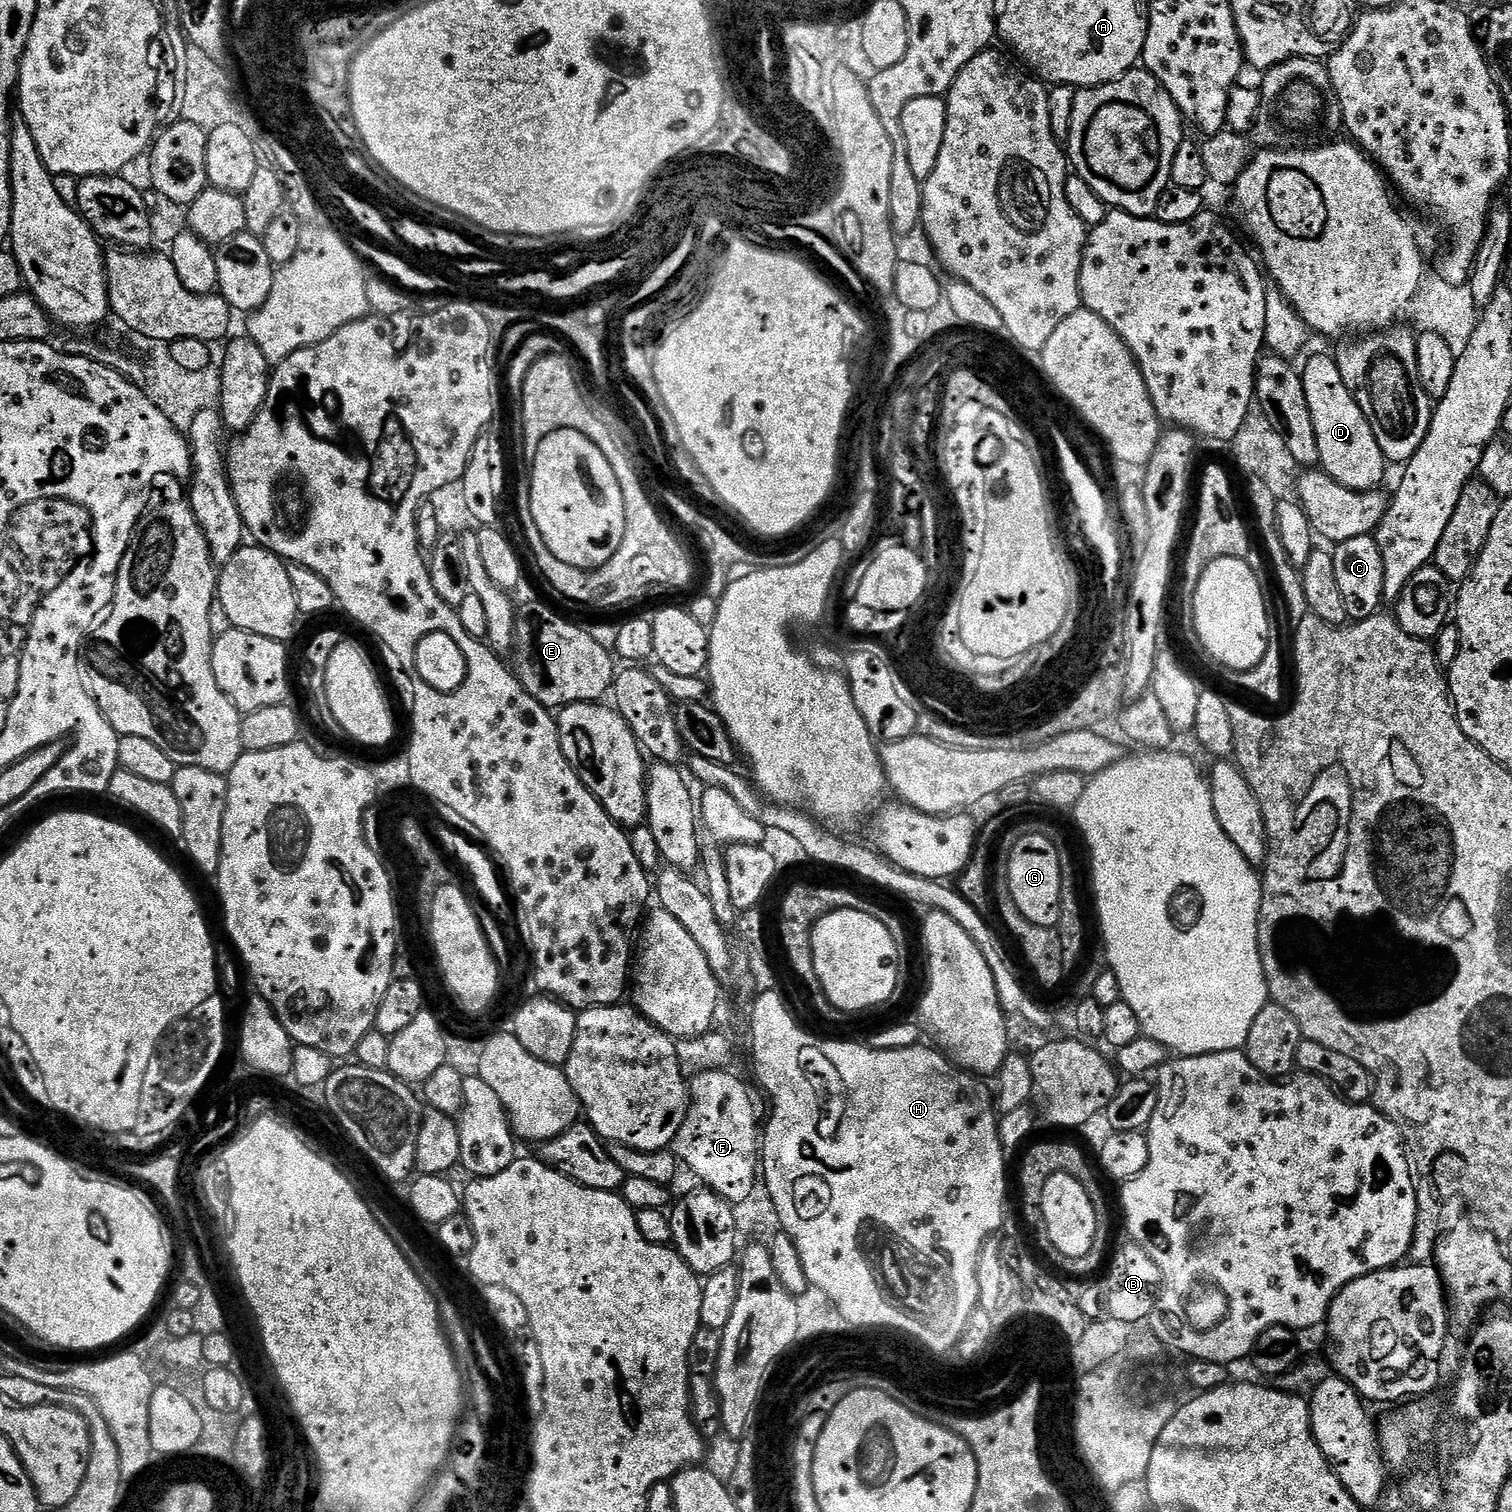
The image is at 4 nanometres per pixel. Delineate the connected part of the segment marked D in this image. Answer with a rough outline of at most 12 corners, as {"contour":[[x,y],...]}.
{"contour":[[1335,359],[1302,364],[1319,467],[1355,492],[1386,461]]}

